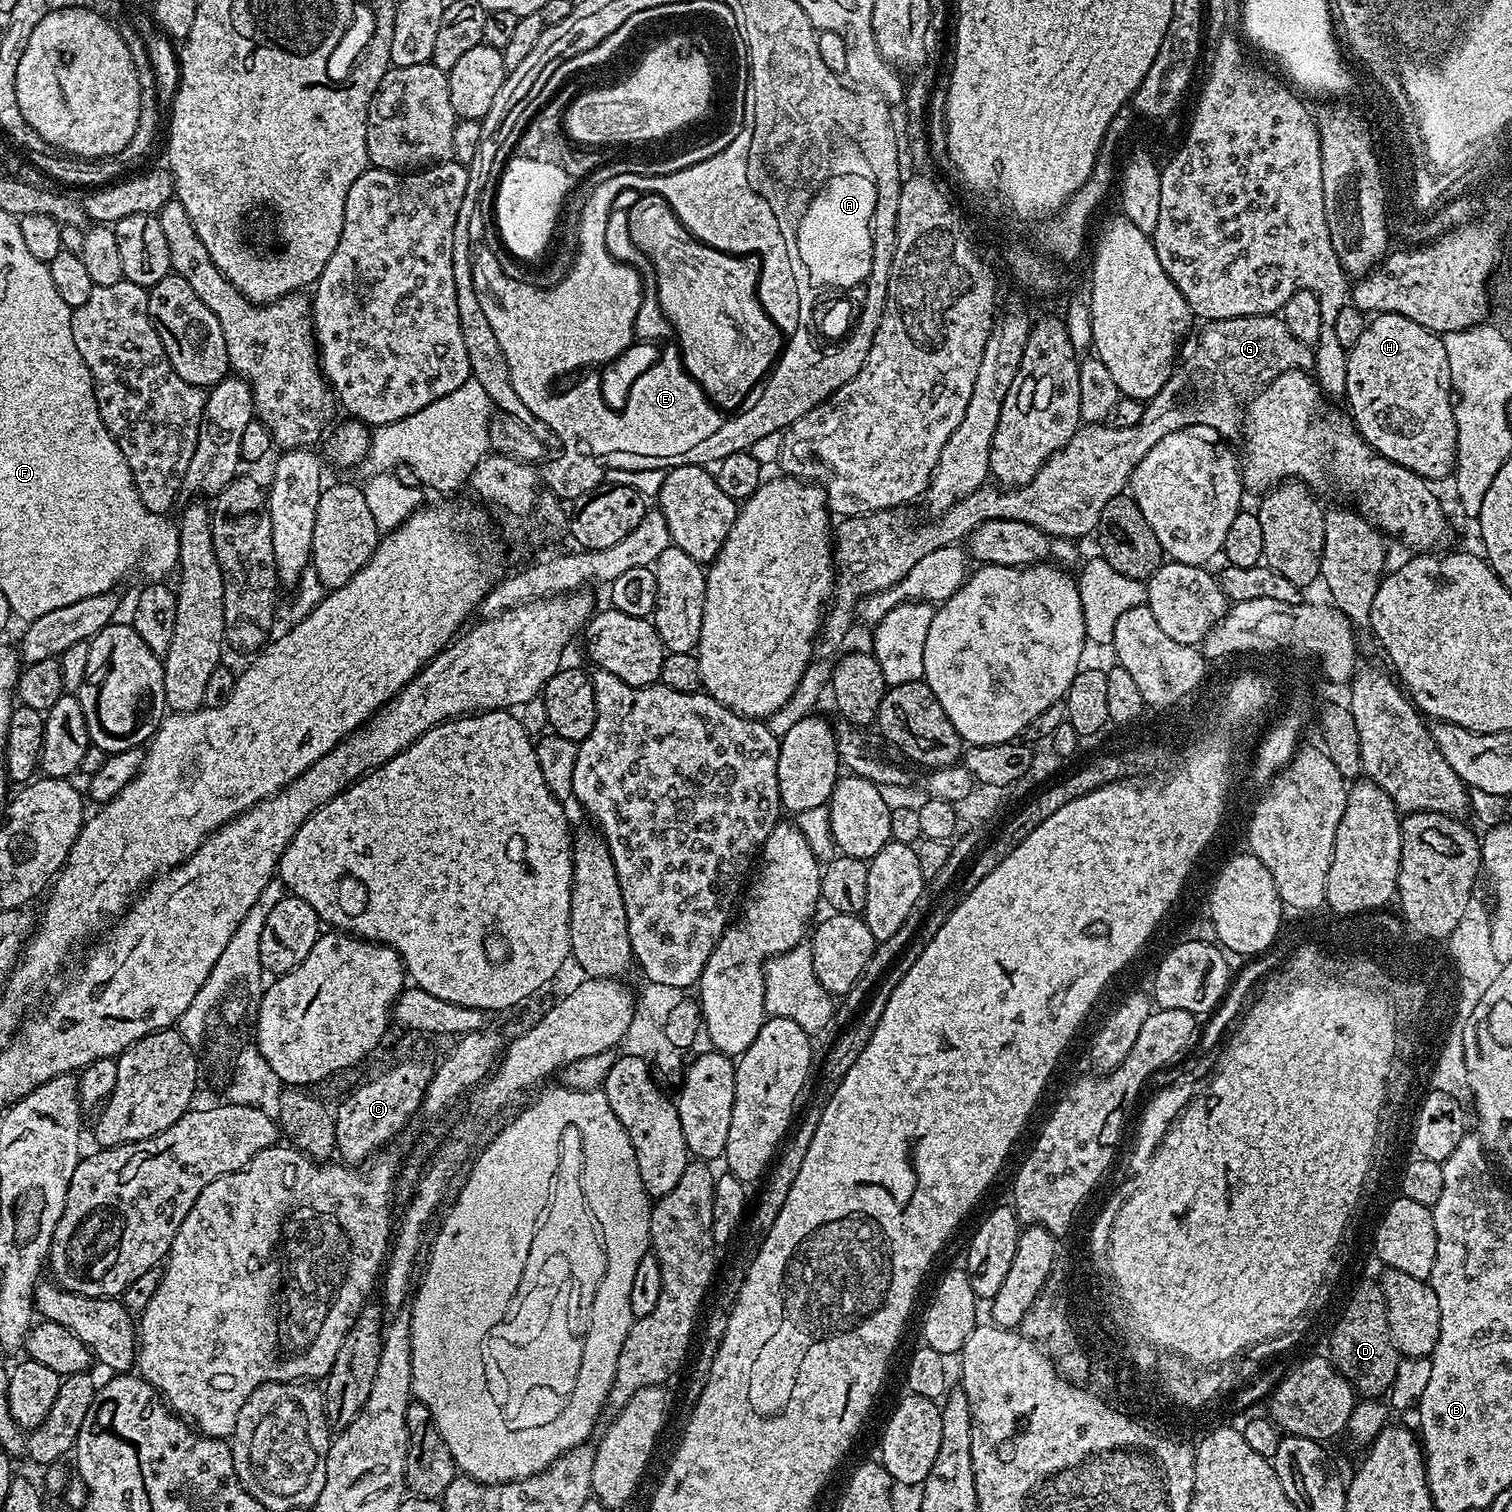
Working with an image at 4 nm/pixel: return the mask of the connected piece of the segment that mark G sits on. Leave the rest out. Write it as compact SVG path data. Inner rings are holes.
M1279 315L1214 320L1205 323L1201 328L1204 329L1200 332L1200 341L1197 342L1196 349L1189 354L1188 361L1184 365L1181 363L1173 371L1166 386L1162 386L1162 390L1158 390L1158 394L1154 394L1154 398L1144 404L1142 418L1138 418L1134 426L1108 428L1107 423L1084 424L1076 431L1074 438L1070 438L1070 442L1062 446L1062 450L1055 452L1044 463L1038 474L1034 474L1031 482L1021 488L1007 490L1000 486L978 488L932 518L929 524L920 524L917 528L911 528L904 521L905 513L900 510L843 517L834 528L834 572L838 577L838 583L834 588L834 599L820 626L820 635L816 637L815 651L824 658L835 657L836 647L847 638L848 631L852 628L852 616L854 620L854 611L861 601L902 582L902 578L906 578L906 574L914 570L914 562L918 562L918 558L926 558L926 554L934 550L963 541L982 522L987 520L1026 522L1030 526L1038 526L1053 538L1073 542L1079 541L1079 536L1091 537L1098 526L1098 518L1102 518L1102 506L1106 506L1110 498L1121 495L1129 487L1132 471L1136 469L1138 462L1142 462L1142 458L1146 458L1146 454L1150 454L1150 450L1154 450L1154 446L1158 446L1158 442L1162 442L1166 434L1174 434L1186 426L1210 426L1225 438L1239 437L1246 415L1244 407L1261 388L1267 386L1274 378L1278 378L1278 374L1289 372L1291 368L1308 370L1313 367L1313 349L1307 344L1298 342L1298 338L1290 332L1286 322Z

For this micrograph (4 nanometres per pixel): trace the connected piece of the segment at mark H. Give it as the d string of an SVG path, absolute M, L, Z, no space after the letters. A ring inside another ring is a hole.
M1381 312L1373 315L1367 321L1367 327L1356 345L1347 349L1348 365L1346 366L1346 390L1344 396L1348 400L1347 407L1350 409L1352 421L1356 428L1364 436L1364 441L1369 444L1377 454L1386 457L1388 460L1398 462L1406 466L1412 472L1417 472L1419 476L1427 481L1440 480L1444 477L1451 477L1453 469L1456 467L1456 422L1455 410L1453 408L1454 393L1451 384L1449 359L1446 358L1446 346L1443 345L1441 337L1432 332L1426 326L1406 318L1402 314L1393 312Z

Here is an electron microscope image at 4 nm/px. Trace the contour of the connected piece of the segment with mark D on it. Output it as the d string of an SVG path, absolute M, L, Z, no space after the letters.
M1375 1279L1364 1280L1352 1292L1344 1313L1332 1328L1328 1348L1333 1368L1348 1379L1357 1397L1380 1398L1389 1391L1395 1380L1395 1371L1401 1362L1394 1342L1390 1338L1390 1322L1386 1318L1386 1302Z

